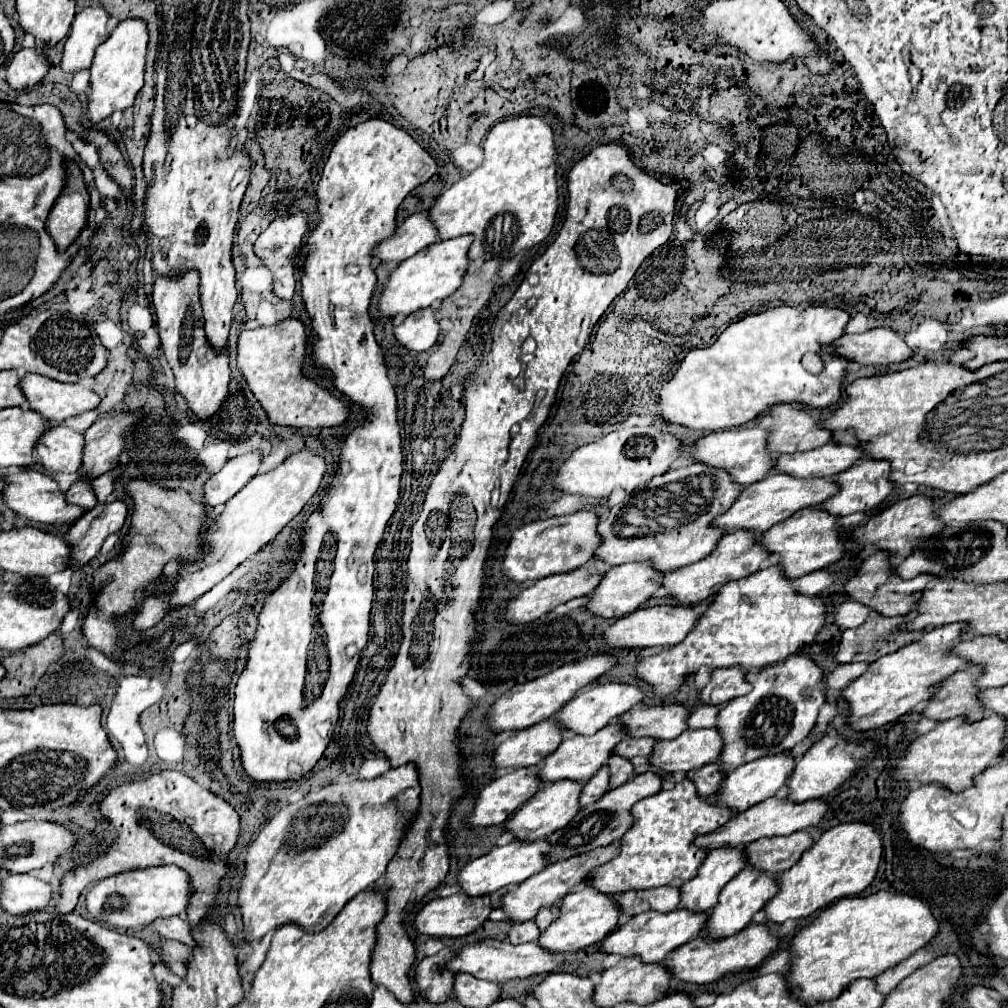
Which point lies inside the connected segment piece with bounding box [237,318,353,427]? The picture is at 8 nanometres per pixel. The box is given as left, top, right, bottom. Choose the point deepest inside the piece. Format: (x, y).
(271, 358)

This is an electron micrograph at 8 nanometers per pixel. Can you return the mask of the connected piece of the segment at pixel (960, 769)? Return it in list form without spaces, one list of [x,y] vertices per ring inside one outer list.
[[[989,715],[977,723],[967,719],[943,721],[933,731],[911,743],[905,757],[897,763],[897,777],[919,783],[941,783],[943,787],[959,793],[975,783],[975,775],[1001,761],[1003,751],[1007,749],[1007,743],[1003,743],[1003,727],[1007,727],[1007,723],[1003,723],[999,715]]]

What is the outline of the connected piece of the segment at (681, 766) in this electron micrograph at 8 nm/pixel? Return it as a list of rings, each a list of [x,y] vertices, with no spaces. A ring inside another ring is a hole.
[[[719,729],[685,731],[677,739],[657,741],[649,761],[667,773],[695,771],[707,763],[715,763],[723,751]]]

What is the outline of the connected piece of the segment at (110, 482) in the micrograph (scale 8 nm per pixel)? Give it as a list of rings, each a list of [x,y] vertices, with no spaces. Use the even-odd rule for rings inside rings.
[[[119,465],[119,467],[115,467],[111,473],[103,473],[103,475],[95,477],[93,489],[95,489],[95,495],[97,495],[97,501],[99,501],[99,503],[105,503],[107,497],[115,491],[115,483],[117,483],[117,479],[121,477],[123,469],[125,469],[125,467]]]

